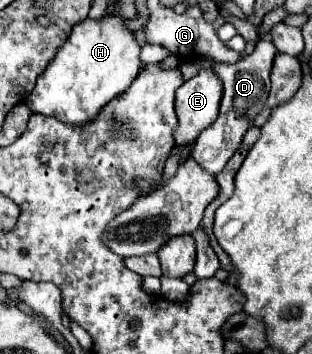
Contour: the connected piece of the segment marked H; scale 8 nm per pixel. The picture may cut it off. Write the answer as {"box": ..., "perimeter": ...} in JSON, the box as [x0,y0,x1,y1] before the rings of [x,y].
{"box":[26,17,140,127],"perimeter":[[[124,17],[98,21],[84,19],[76,23],[50,67],[40,75],[40,81],[36,81],[36,87],[26,101],[28,107],[42,115],[52,111],[50,115],[58,121],[82,127],[92,123],[116,95],[122,95],[132,85],[140,69],[140,45],[134,41],[132,31],[122,25],[122,19]]]}

